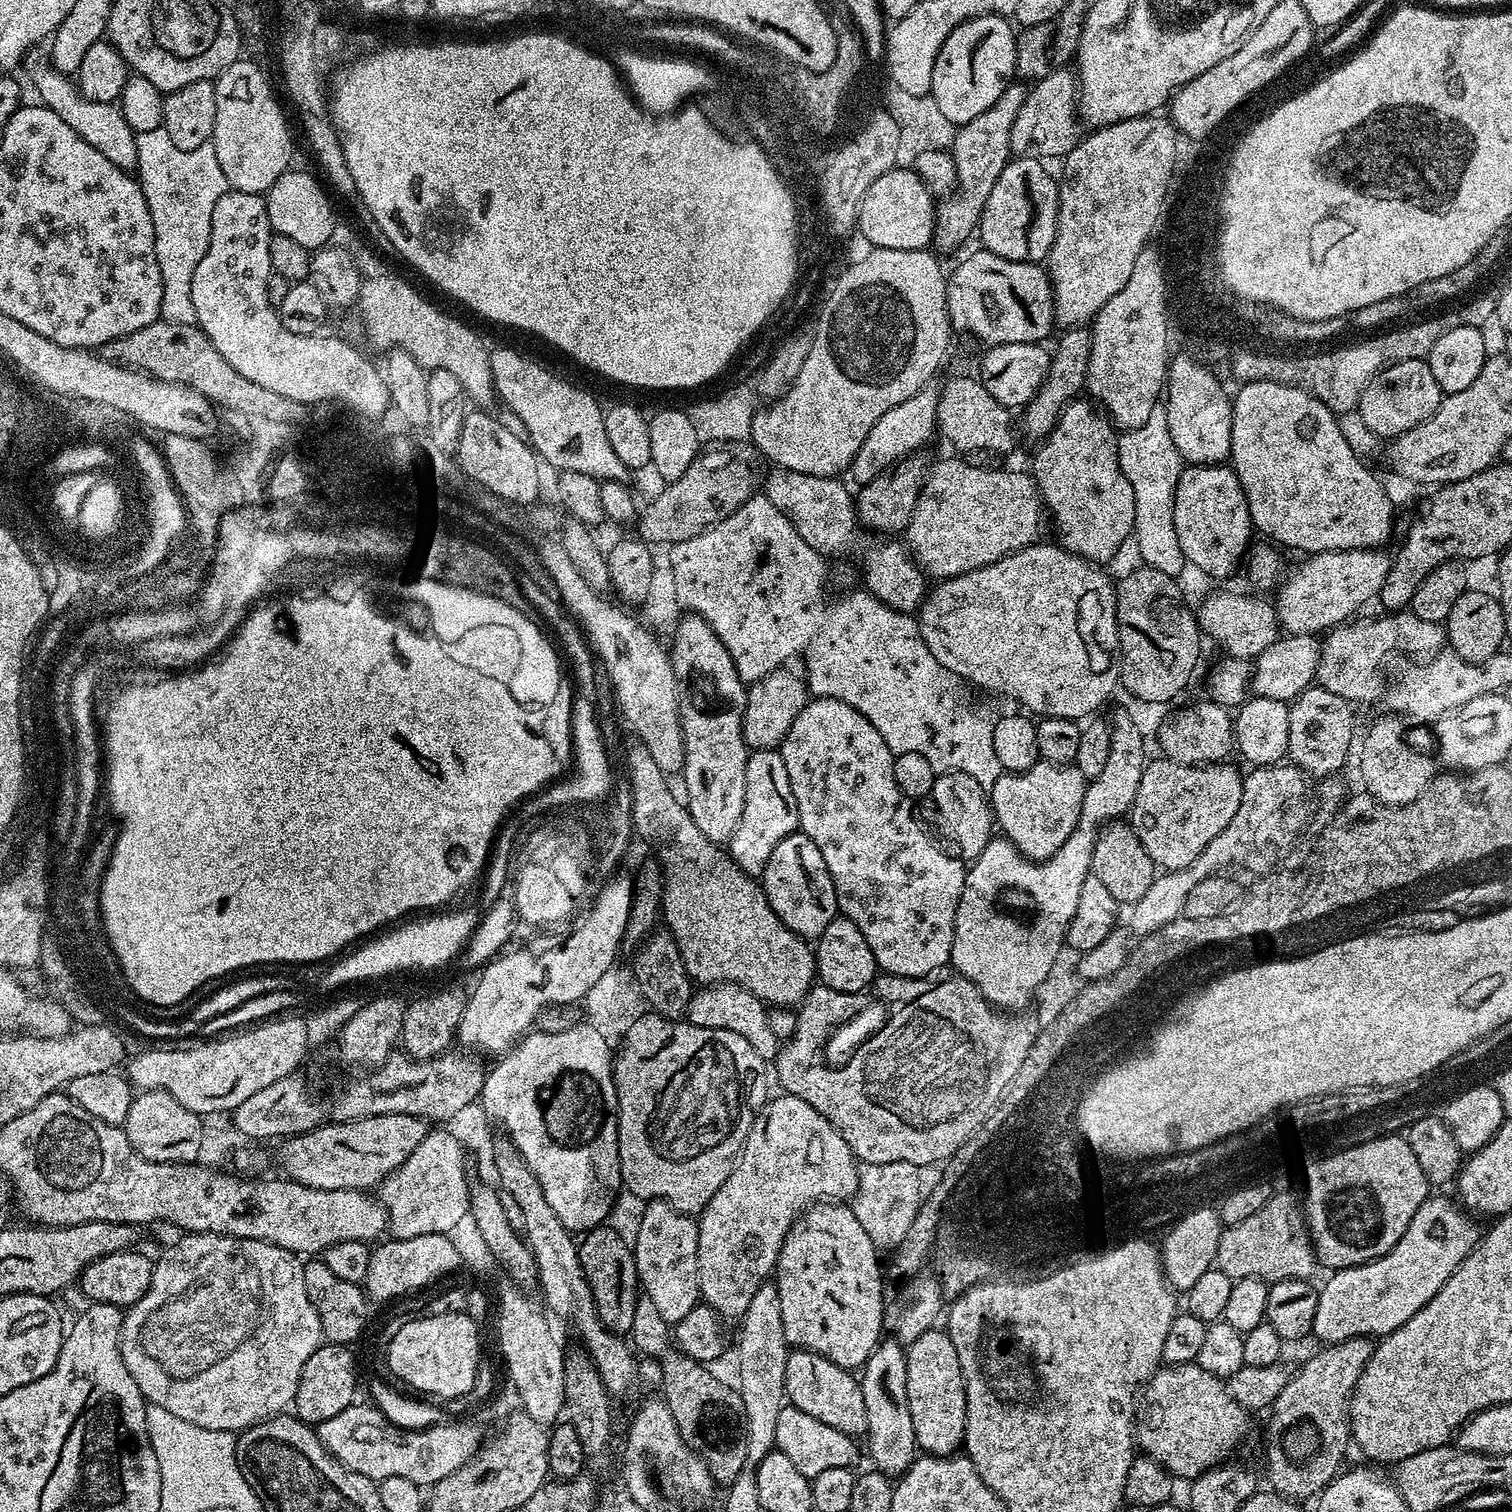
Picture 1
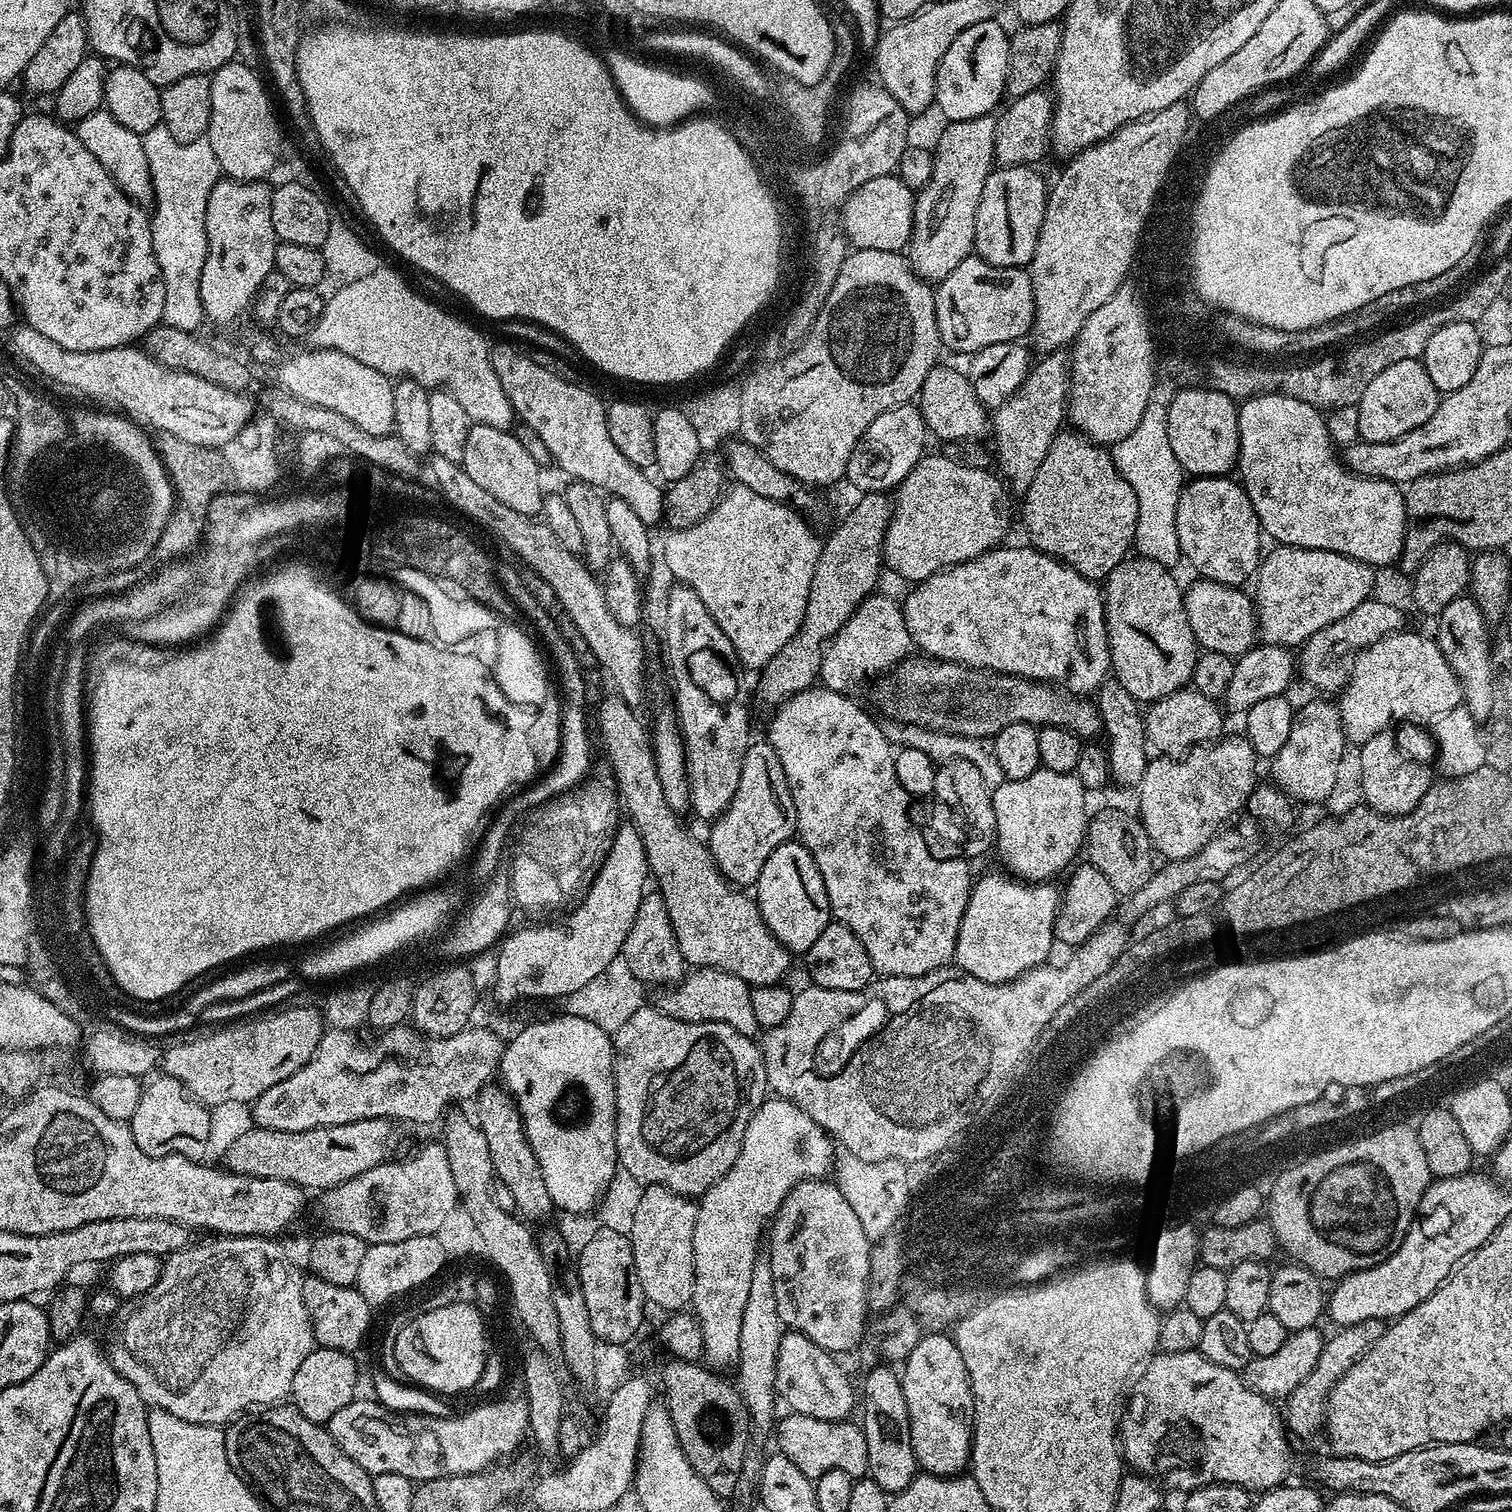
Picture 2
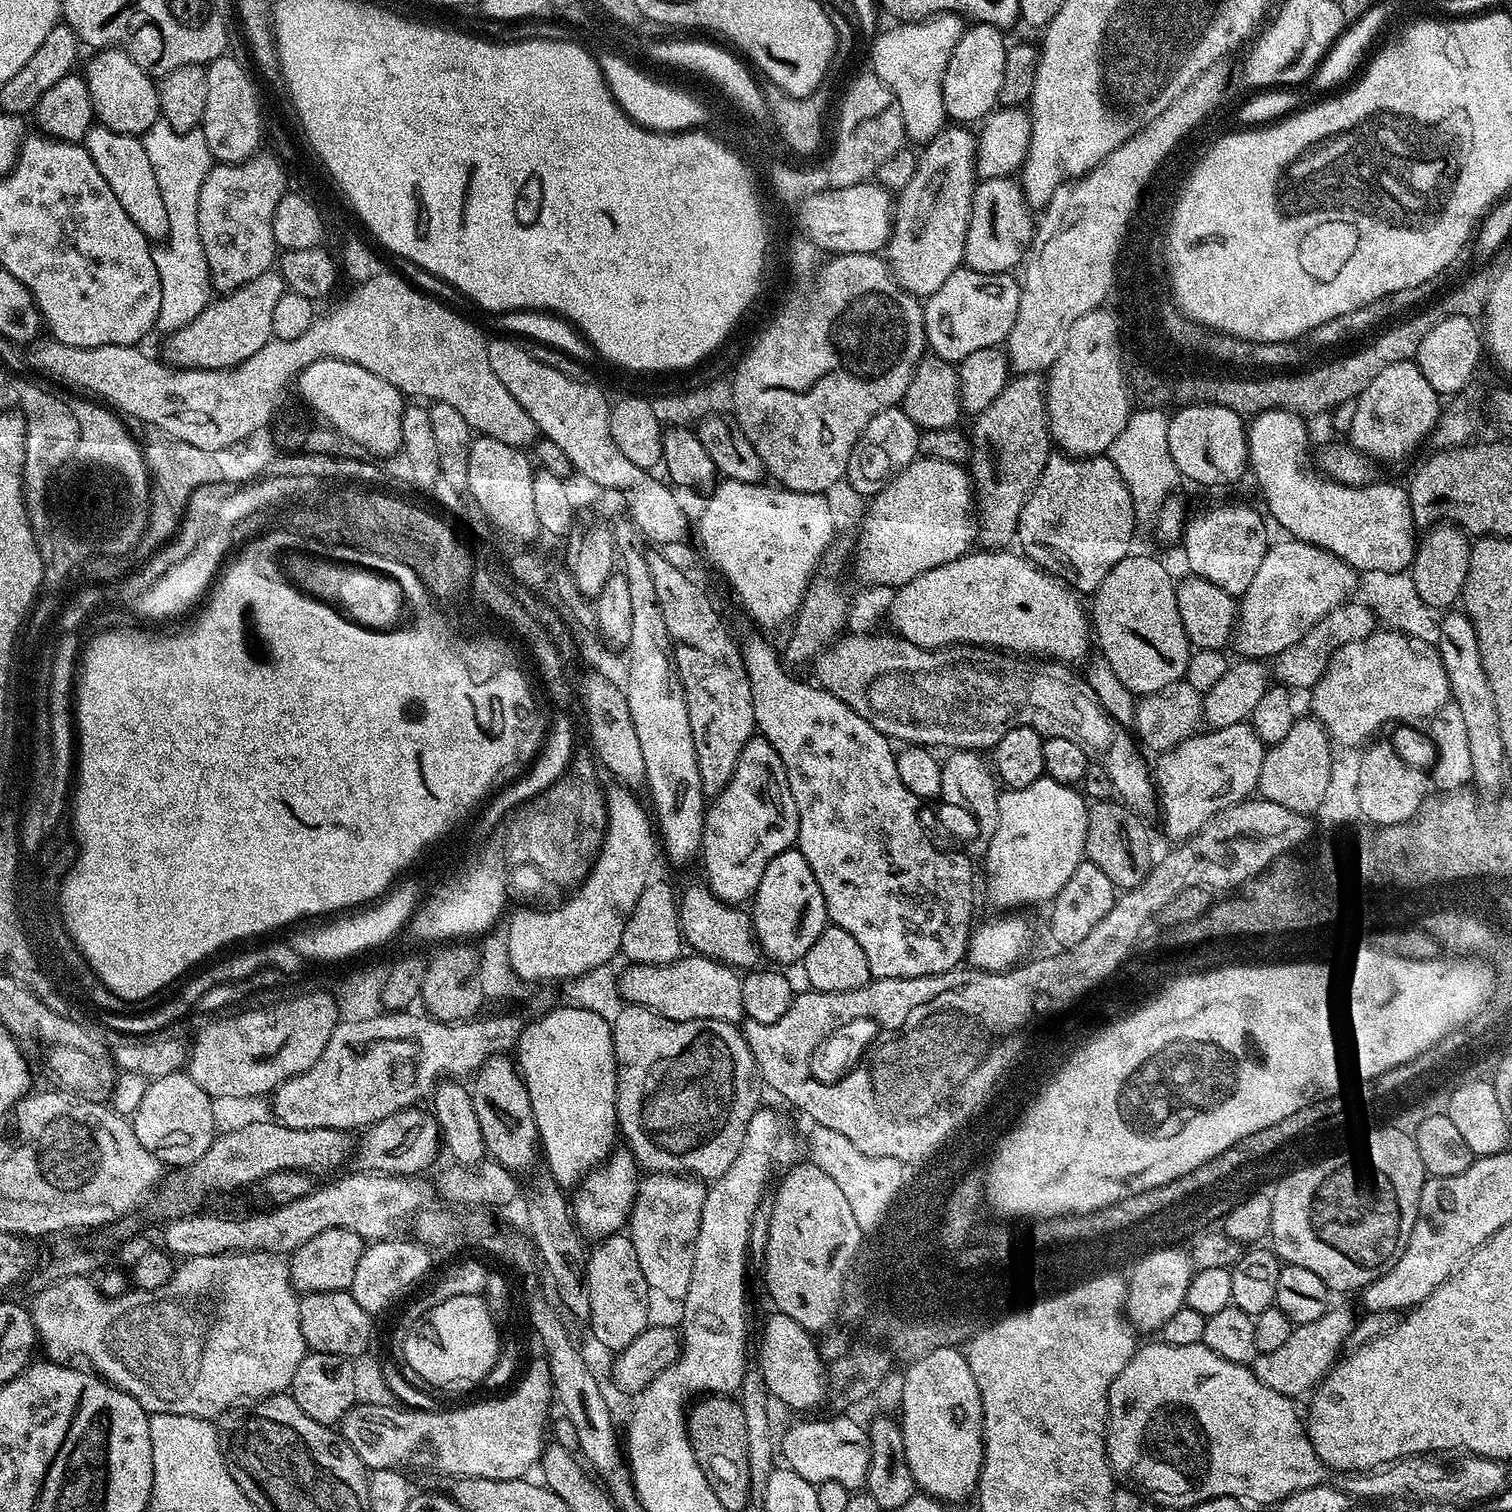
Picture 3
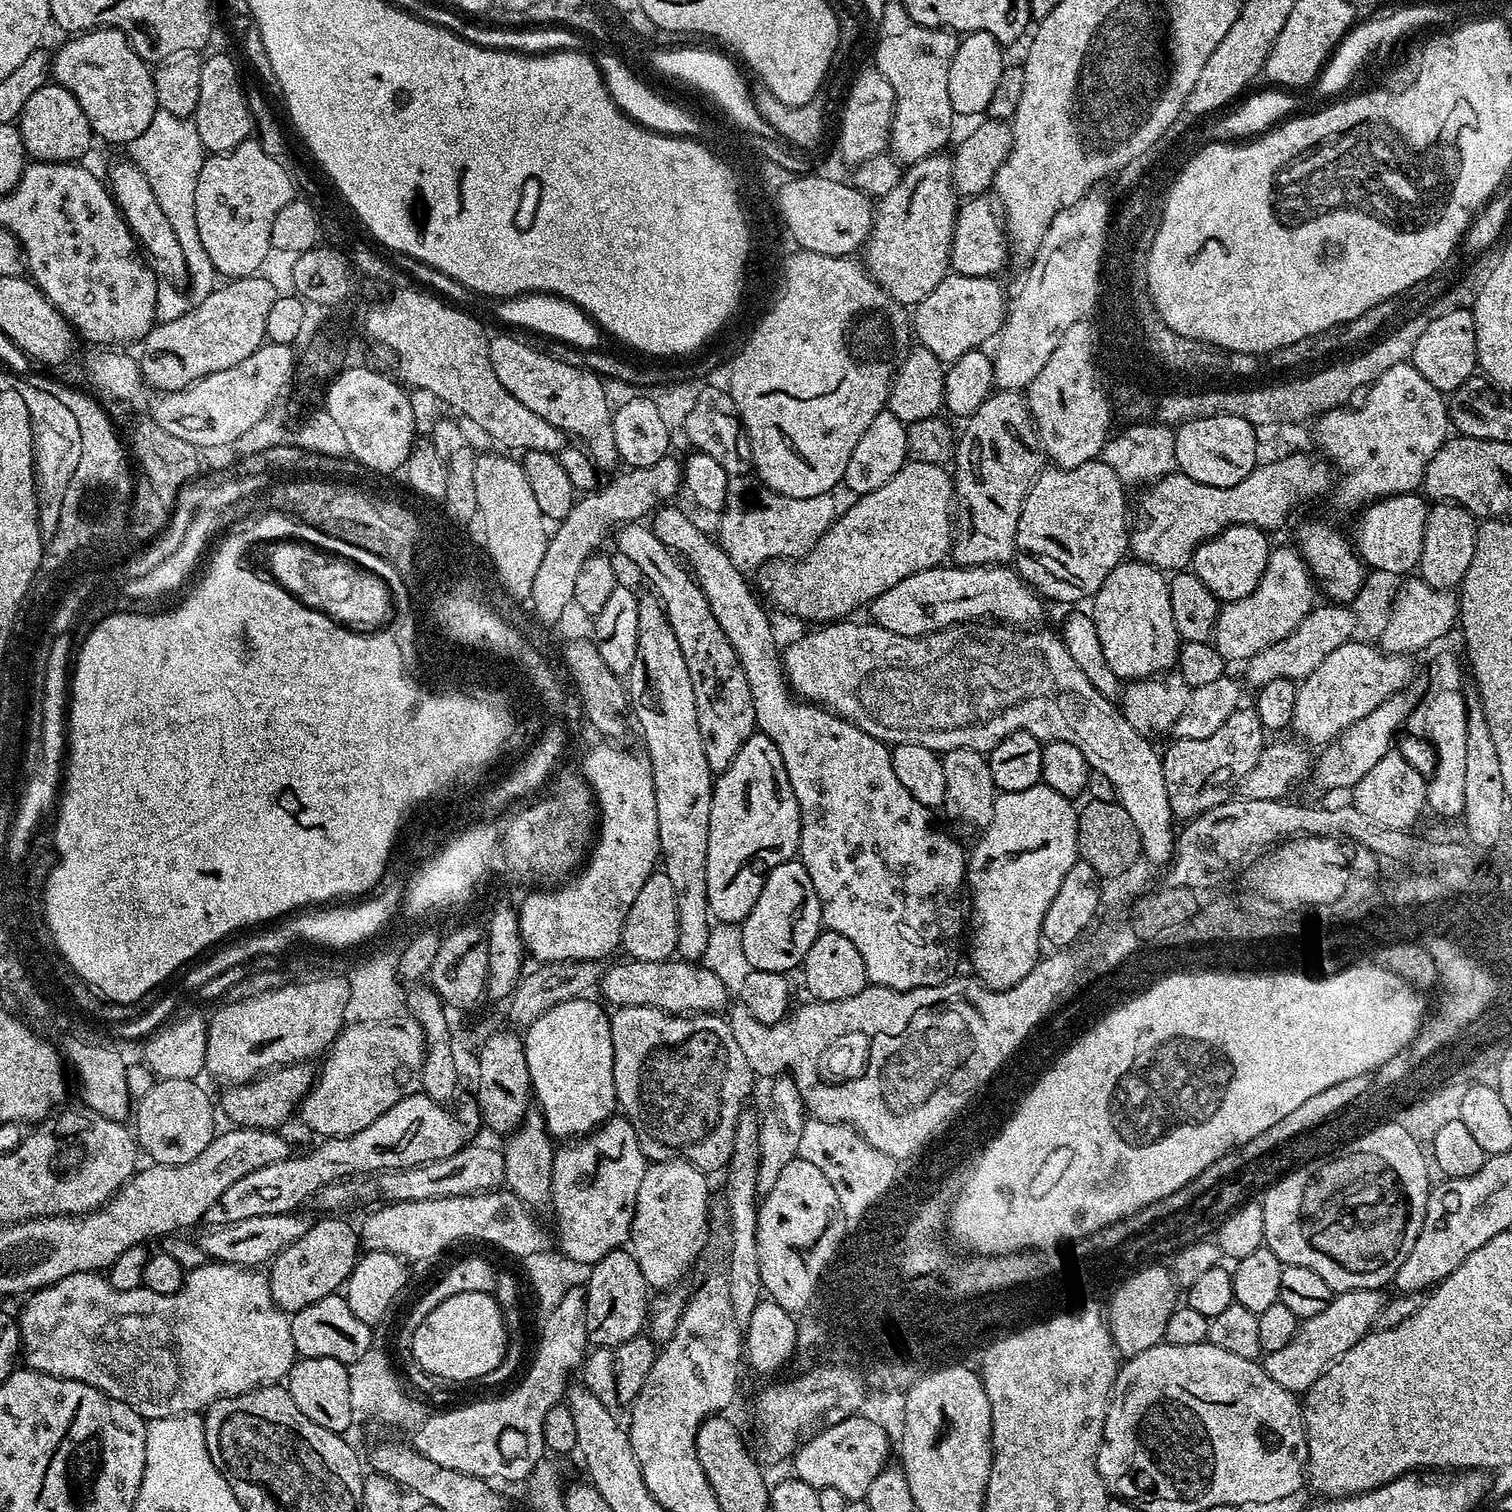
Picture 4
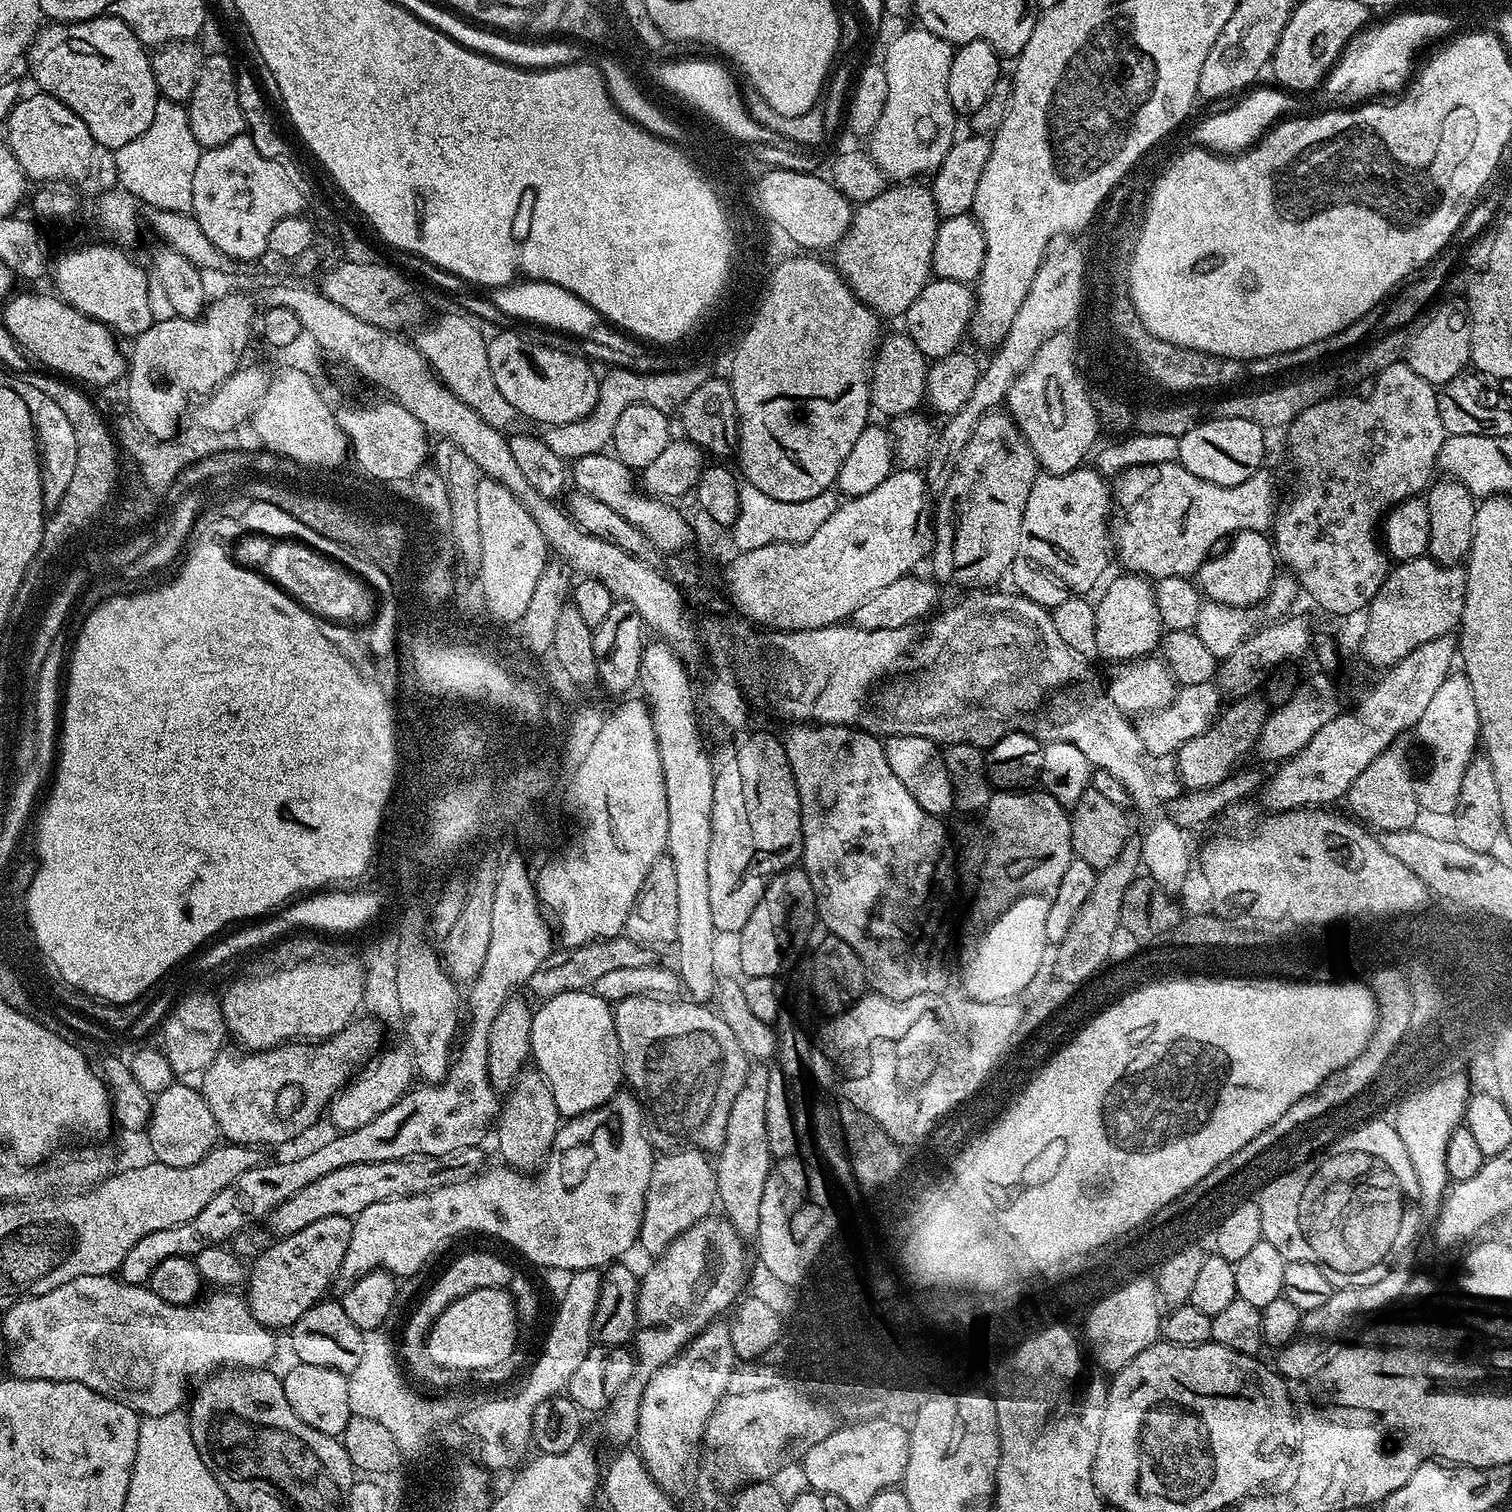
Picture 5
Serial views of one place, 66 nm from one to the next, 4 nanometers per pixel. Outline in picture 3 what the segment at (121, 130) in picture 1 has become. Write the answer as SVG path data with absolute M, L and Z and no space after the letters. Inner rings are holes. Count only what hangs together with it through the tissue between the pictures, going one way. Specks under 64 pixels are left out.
M93 126L84 135L82 143L90 158L94 158L98 174L106 178L106 186L114 190L118 202L122 202L122 210L126 210L126 214L134 218L138 230L146 234L149 242L167 241L170 221L166 214L166 205L162 202L162 190L158 190L158 178L154 178L154 166L150 166L150 157L146 154L143 139L130 134L118 134L103 126Z

